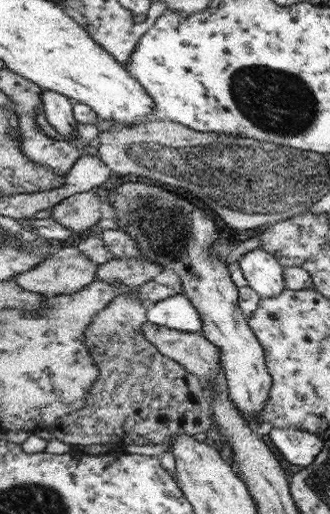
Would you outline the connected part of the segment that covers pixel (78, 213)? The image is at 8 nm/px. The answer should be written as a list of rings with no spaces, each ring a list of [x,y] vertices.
[[[103,189],[78,192],[57,204],[52,217],[71,232],[84,232],[101,220],[102,194]]]

